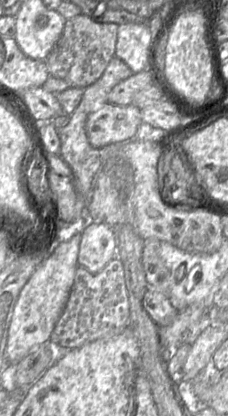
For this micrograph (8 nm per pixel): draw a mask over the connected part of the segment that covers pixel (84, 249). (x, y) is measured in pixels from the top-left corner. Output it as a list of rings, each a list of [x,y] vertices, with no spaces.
[[[93,222],[81,235],[78,265],[89,272],[100,272],[118,256],[118,239],[112,226],[103,222]]]

